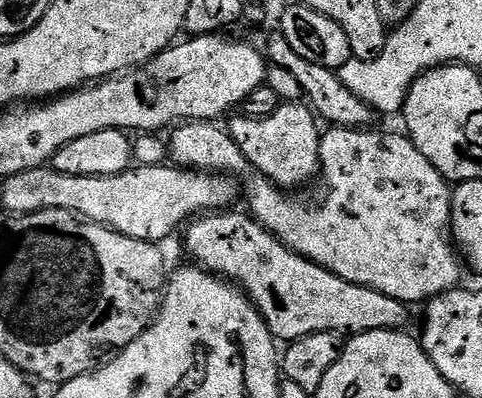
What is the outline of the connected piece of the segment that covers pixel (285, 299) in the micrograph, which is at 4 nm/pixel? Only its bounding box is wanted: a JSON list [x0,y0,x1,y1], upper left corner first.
[184,210,410,342]

